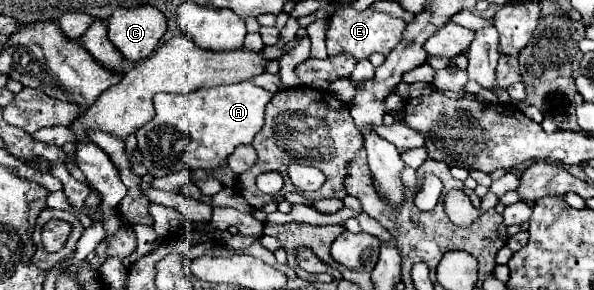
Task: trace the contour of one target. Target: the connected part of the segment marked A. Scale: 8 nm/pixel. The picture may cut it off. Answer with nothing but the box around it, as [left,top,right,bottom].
[136,81,274,177]

